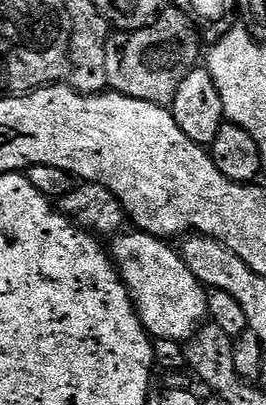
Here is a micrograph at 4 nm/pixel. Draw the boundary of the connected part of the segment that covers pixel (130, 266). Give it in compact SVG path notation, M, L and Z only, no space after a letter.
M119 233L111 241L115 242L109 243L108 253L118 267L118 274L134 302L134 311L142 321L142 327L151 339L163 338L185 343L207 321L207 287L192 276L181 253L175 247L173 250L169 241L155 238L153 234L126 233Z

